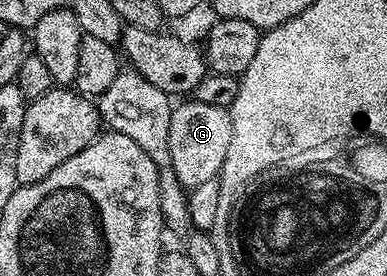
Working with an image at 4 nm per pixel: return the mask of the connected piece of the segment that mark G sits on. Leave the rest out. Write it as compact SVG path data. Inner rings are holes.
M196 101L178 102L171 113L169 144L171 165L182 187L192 189L203 185L203 181L218 178L221 174L223 157L227 157L227 145L231 145L231 121L228 110Z

